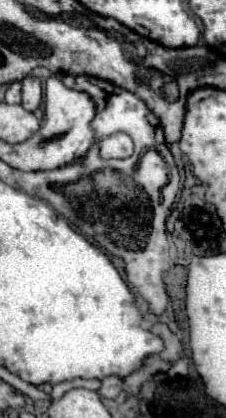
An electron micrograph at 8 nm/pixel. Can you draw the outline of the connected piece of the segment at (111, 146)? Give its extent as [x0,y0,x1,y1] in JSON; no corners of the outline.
[99,133,135,159]

